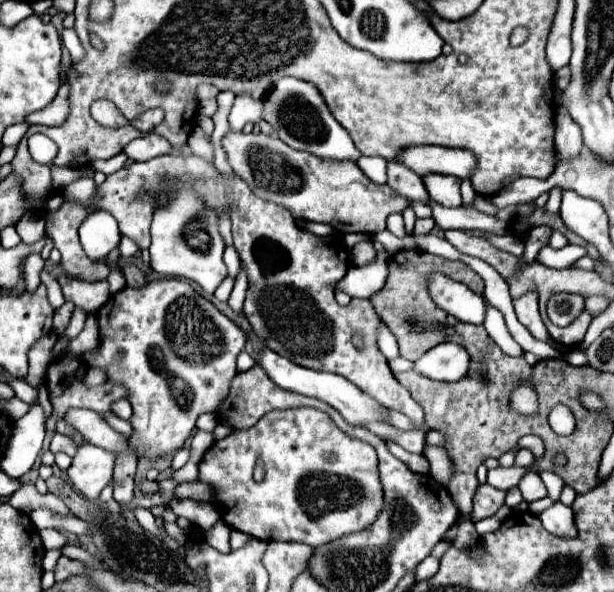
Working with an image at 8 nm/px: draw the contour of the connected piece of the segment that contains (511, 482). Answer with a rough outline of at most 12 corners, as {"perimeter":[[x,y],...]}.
{"perimeter":[[497,467],[489,471],[487,483],[509,491],[527,471],[521,467]]}

